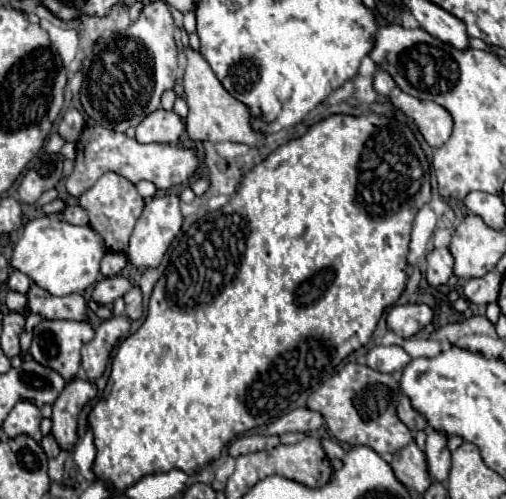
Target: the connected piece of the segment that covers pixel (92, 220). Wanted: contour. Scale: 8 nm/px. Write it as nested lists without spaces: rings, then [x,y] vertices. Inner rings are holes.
[[[105,173],[97,179],[97,183],[91,189],[77,197],[77,203],[89,213],[89,225],[101,235],[105,249],[113,253],[125,253],[133,225],[145,207],[145,201],[137,193],[135,185],[117,173]]]

